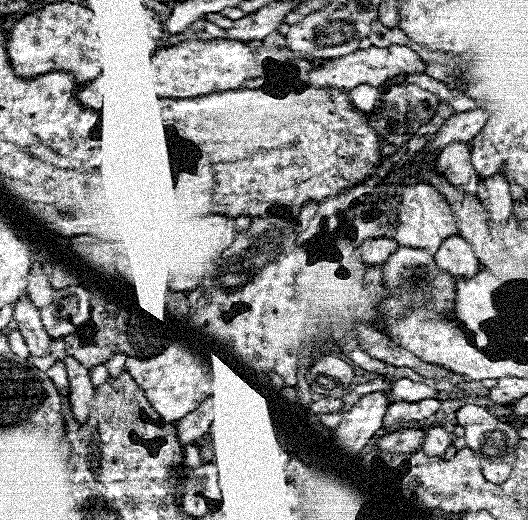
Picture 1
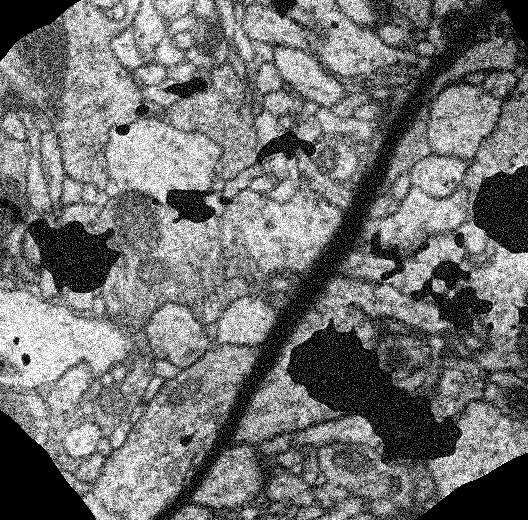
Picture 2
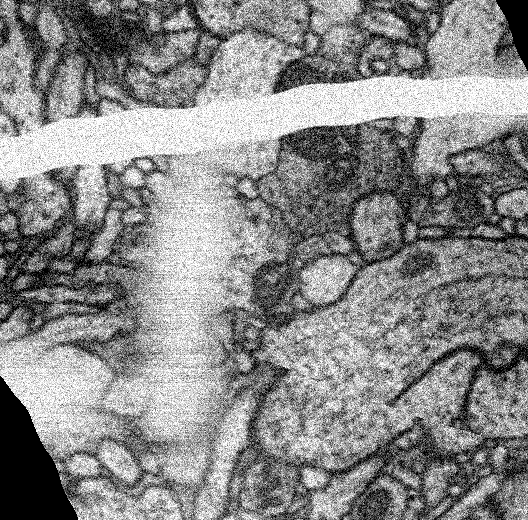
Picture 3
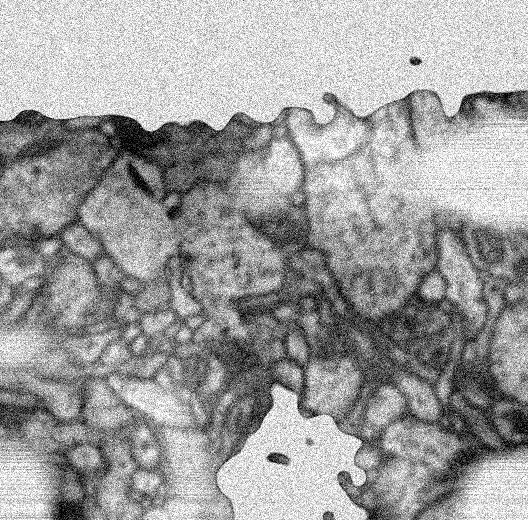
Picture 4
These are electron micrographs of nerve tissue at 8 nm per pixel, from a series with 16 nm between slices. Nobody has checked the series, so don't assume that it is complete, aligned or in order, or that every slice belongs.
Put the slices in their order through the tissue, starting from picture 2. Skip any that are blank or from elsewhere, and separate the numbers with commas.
2, 3, 4, 1

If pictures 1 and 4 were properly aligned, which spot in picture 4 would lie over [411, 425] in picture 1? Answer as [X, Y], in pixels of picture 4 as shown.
[162, 454]

